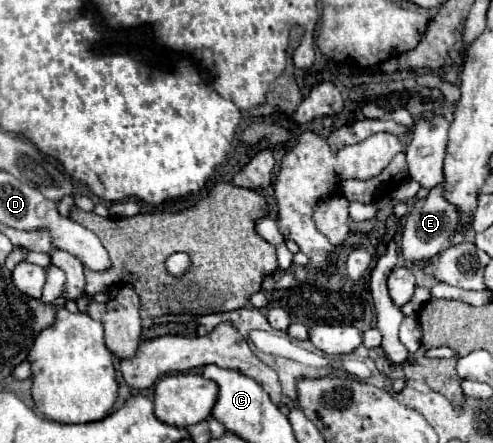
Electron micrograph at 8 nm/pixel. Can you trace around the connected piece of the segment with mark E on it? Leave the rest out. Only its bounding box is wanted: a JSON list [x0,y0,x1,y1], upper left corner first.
[400,185,460,263]

